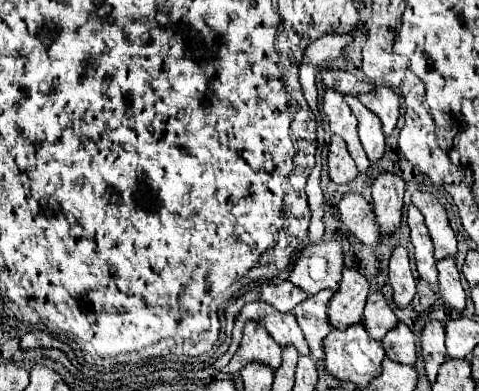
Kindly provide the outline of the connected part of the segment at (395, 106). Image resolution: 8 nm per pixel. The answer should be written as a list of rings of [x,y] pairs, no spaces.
[[[375,87],[371,93],[359,95],[359,101],[381,119],[383,133],[389,137],[399,119],[399,95],[391,87]]]

